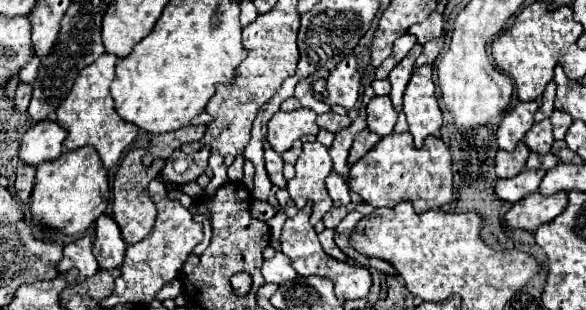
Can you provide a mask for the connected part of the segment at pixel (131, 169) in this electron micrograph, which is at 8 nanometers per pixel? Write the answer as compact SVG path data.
M132 149L126 153L126 157L122 159L116 177L114 177L114 185L112 185L112 193L114 193L114 221L118 223L122 237L128 245L132 243L140 243L144 237L150 235L150 231L154 229L154 221L156 221L156 207L148 195L148 183L152 179L158 177L158 173L164 167L162 159L154 159L150 167L142 165L142 157L146 155L146 149Z

